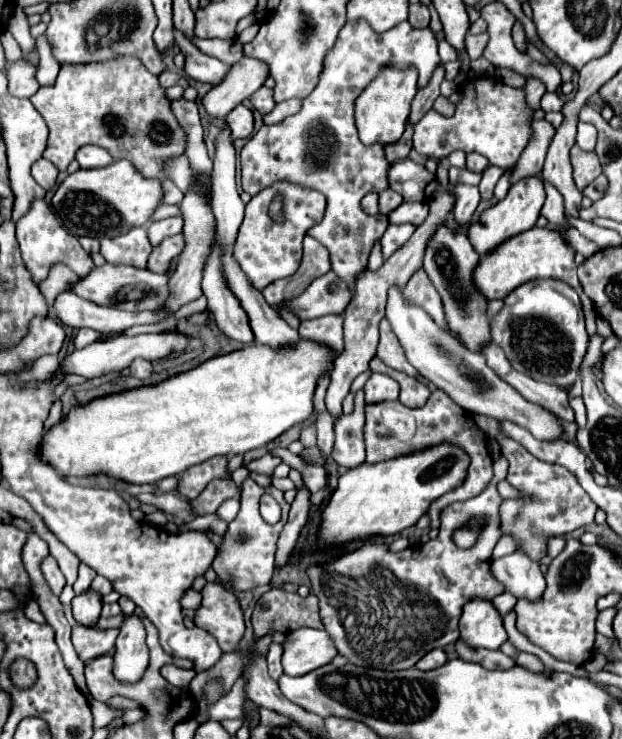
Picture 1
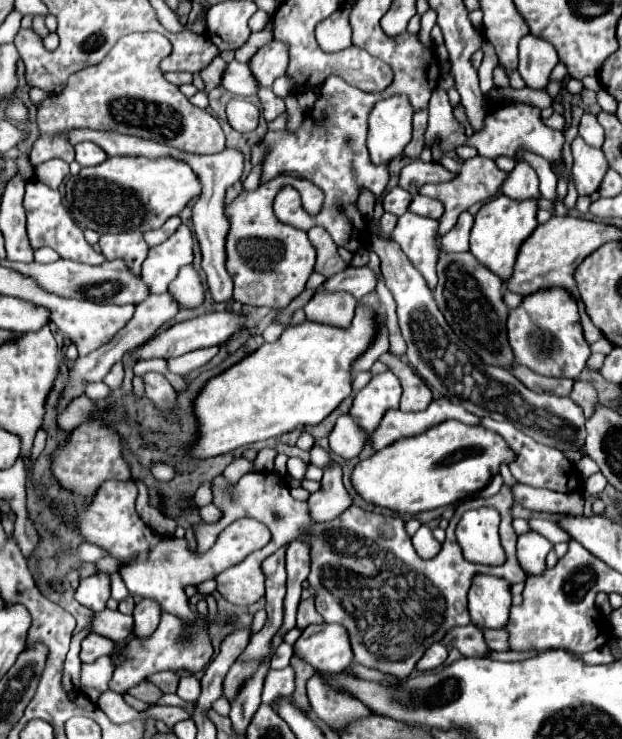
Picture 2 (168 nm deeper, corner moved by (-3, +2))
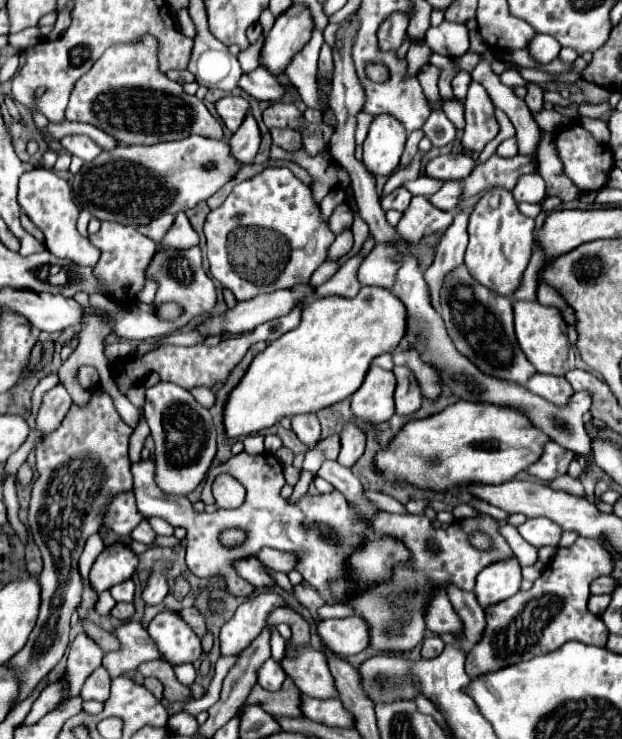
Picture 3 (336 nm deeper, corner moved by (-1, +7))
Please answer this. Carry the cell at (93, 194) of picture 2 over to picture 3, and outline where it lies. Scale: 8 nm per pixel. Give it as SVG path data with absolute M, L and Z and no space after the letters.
M189 136L179 142L153 146L123 146L101 152L93 162L83 164L73 176L71 188L79 208L89 210L101 222L143 226L163 214L177 214L195 208L197 202L213 196L241 168L229 154L223 140Z

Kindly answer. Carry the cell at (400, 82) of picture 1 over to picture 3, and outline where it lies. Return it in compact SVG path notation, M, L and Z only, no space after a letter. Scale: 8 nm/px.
M379 114L363 142L363 162L373 176L391 176L399 166L407 130L395 116Z

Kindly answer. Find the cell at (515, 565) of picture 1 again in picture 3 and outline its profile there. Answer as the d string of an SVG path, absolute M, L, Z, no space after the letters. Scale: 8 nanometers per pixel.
M527 520L525 524L517 526L517 532L535 548L543 548L543 546L557 546L561 532L559 528L551 522L551 520Z

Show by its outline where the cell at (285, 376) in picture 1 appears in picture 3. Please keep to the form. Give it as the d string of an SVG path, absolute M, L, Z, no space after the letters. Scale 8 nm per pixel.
M361 288L355 298L315 298L303 308L301 324L273 340L261 354L257 354L247 368L241 382L231 390L225 410L223 426L229 438L245 438L271 428L281 418L291 418L297 414L315 414L335 402L349 398L361 384L375 356L393 352L405 334L405 308L385 288Z

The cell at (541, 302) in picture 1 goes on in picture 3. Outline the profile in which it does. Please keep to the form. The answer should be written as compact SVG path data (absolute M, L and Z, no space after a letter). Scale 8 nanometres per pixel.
M519 300L513 302L513 312L517 342L537 372L565 376L569 370L575 368L575 348L567 338L567 322L555 306L543 306L537 300Z

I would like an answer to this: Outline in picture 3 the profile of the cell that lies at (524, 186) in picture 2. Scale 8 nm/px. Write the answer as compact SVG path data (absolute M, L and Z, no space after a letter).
M531 172L531 174L523 174L519 176L515 188L511 190L517 202L531 202L537 204L545 198L545 182L541 178L539 172Z

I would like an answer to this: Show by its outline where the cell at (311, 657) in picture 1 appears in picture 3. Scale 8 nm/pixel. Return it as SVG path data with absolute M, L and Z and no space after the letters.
M359 616L319 620L317 634L321 638L321 644L325 644L325 648L341 658L359 654L367 648L369 642L365 620L359 620Z

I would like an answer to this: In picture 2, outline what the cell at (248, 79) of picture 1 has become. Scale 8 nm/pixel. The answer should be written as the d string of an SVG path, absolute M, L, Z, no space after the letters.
M271 41L255 53L249 67L261 87L271 87L277 77L285 75L287 61L287 45L283 45L281 41Z

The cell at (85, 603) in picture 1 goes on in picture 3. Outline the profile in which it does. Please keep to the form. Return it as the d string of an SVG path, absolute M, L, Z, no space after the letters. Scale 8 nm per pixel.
M113 544L97 556L97 560L89 572L91 588L97 594L101 594L101 592L109 590L111 586L131 578L135 568L137 568L137 556L123 544Z

